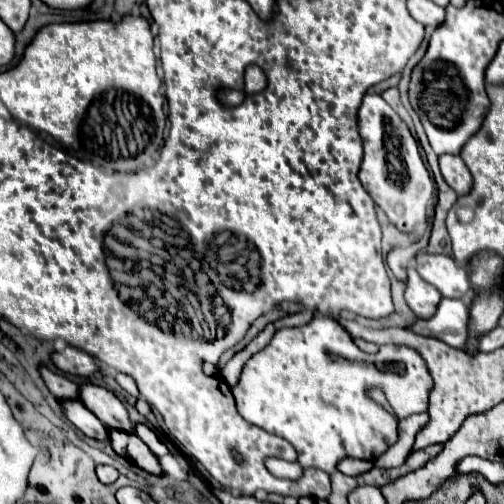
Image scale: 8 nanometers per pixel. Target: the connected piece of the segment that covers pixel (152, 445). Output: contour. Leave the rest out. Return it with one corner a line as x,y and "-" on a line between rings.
136,424
136,426
134,426
134,432
136,432
136,436
138,436
138,438
140,438
156,456
168,454
168,448
158,440
156,432
150,430
146,424

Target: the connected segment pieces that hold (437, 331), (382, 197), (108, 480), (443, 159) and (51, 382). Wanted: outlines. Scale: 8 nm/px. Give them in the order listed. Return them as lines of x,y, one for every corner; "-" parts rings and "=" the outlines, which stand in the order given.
444,298
434,318
430,320
416,318
410,328
420,336
432,336
446,342
448,346
464,350
464,344
468,342
468,312
470,312
468,300
=
380,94
364,96
358,110
358,132
364,142
364,160
358,172
362,186
400,232
412,232
416,224
426,222
426,206
434,194
430,174
420,158
418,142
=
96,466
96,474
98,474
100,482
104,482
104,484
112,484
118,478
118,470
112,466
=
442,154
440,156
440,172
442,172
444,180
448,182
448,186
454,188
454,192
458,196
462,196
464,192
468,192
472,188
470,170
466,168
466,164
464,164
464,160
460,156
=
40,366
40,376
44,380
44,384
48,386
48,390
58,398
76,398
78,396
78,384
74,384
72,380
68,380
66,376
62,374
56,374
52,370
48,370
46,366

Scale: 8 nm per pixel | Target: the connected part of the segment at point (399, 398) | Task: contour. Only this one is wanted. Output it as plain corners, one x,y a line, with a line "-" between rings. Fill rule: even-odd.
316,316
312,322
298,326
298,328
278,330
274,334
272,342
244,364
240,382
232,388
238,412
244,420
264,428
270,434
286,438
296,448
296,452
298,452
296,462
287,462
277,458
267,458
265,462
272,475
290,480
300,478
302,470
308,466
312,466
312,468
318,466
320,470
332,474
332,472
336,472
338,462
344,460
346,456
374,462
398,440
400,418
408,418
412,414
428,410
430,392
432,392
432,376
424,364
424,358
418,352
390,350
390,344
384,344
384,346
380,346
380,350
376,354
364,354
362,350
358,350
358,346
350,338
350,334
336,320
326,318
326,316
-
369,386
378,386
384,390
394,414
387,412
370,399
370,396
367,396
366,390

